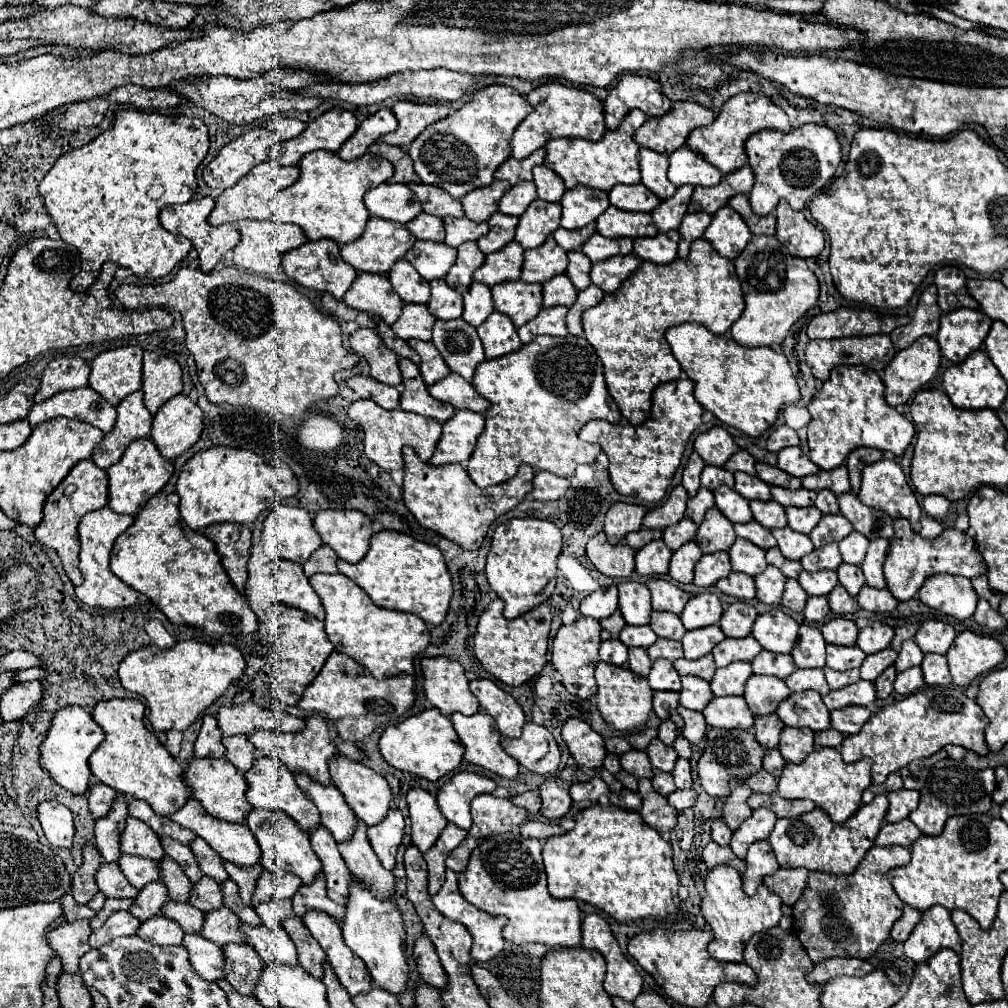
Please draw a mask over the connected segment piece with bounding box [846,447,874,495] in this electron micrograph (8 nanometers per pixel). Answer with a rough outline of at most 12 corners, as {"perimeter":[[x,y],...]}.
{"perimeter":[[868,447],[854,449],[846,467],[850,471],[852,493],[858,495],[862,469],[872,463]]}

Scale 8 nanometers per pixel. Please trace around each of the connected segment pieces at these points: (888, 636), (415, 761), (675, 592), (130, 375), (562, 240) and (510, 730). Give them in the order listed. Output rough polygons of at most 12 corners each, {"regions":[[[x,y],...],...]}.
{"regions":[[[870,623],[860,631],[856,645],[864,653],[890,647],[894,629]],[[432,707],[386,727],[380,753],[400,771],[438,781],[464,745]],[[650,579],[652,607],[680,615],[690,595],[666,579]],[[142,349],[90,363],[88,385],[114,407],[142,389]],[[558,227],[556,243],[566,251],[576,251],[584,245],[586,229],[568,231]],[[490,679],[470,681],[504,737],[518,737],[526,717]]]}

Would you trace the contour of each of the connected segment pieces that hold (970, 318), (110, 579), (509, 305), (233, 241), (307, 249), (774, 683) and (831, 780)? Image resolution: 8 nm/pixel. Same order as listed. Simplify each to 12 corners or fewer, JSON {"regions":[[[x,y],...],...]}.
{"regions":[[[974,309],[940,317],[940,351],[962,363],[986,339],[992,319]],[[110,507],[78,523],[76,597],[88,607],[132,607],[148,597],[108,567],[110,549],[134,523]],[[542,285],[492,287],[494,307],[522,327],[542,309]],[[212,197],[160,211],[166,231],[184,235],[204,273],[240,243],[234,225],[212,227]],[[332,239],[282,257],[292,281],[338,301],[356,279]],[[752,675],[744,699],[758,717],[790,697],[784,681]],[[836,749],[786,763],[782,799],[810,799],[844,823],[872,783],[870,759]]]}

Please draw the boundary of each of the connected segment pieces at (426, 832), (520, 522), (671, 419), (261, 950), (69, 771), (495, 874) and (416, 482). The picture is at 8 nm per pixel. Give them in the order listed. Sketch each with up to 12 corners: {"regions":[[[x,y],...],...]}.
{"regions":[[[406,795],[412,843],[426,853],[446,827],[436,797]],[[510,519],[494,531],[490,589],[516,619],[556,587],[560,529]],[[694,383],[654,391],[642,425],[588,421],[620,495],[664,499],[702,423]],[[240,923],[244,939],[264,965],[298,965],[284,929]],[[78,705],[56,711],[40,743],[44,771],[76,795],[90,785],[100,725]],[[488,837],[462,897],[504,939],[578,947],[580,909],[546,889],[542,843]],[[402,449],[402,499],[462,549],[532,491],[534,471],[480,489],[458,463]]]}

